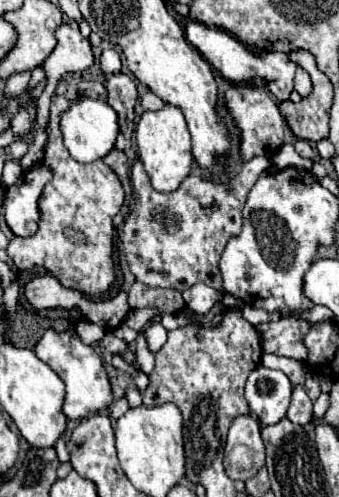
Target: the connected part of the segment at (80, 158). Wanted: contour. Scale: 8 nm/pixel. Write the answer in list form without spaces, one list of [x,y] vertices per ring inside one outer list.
[[[83,98],[79,102],[71,102],[71,108],[61,116],[61,132],[65,136],[65,148],[77,162],[95,162],[105,158],[115,146],[115,138],[119,134],[117,114],[105,100]]]

